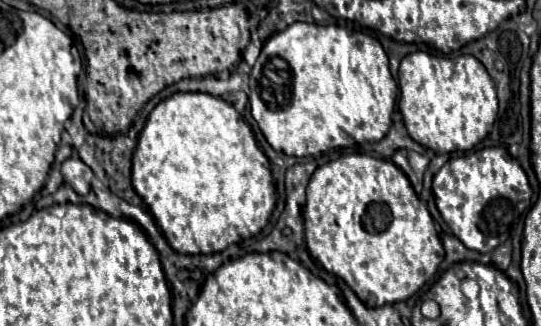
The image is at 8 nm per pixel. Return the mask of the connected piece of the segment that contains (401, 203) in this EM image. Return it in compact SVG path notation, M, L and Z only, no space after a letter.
M352 153L352 155L342 155L338 157L336 161L330 161L322 167L318 167L314 171L314 175L310 177L310 183L308 183L308 191L306 191L306 201L302 208L304 218L304 234L305 245L310 251L310 255L322 263L322 267L332 273L336 277L342 277L346 281L346 285L358 295L358 299L368 305L370 309L372 307L382 307L382 305L392 305L392 303L398 303L398 301L406 301L408 297L412 297L424 283L428 277L432 277L440 265L440 261L444 259L444 247L440 243L440 237L436 233L435 223L425 202L419 199L418 195L414 193L408 177L404 177L404 171L400 167L396 167L392 161L386 161L386 159L376 159L376 157L368 157L368 155L362 155L362 153Z

